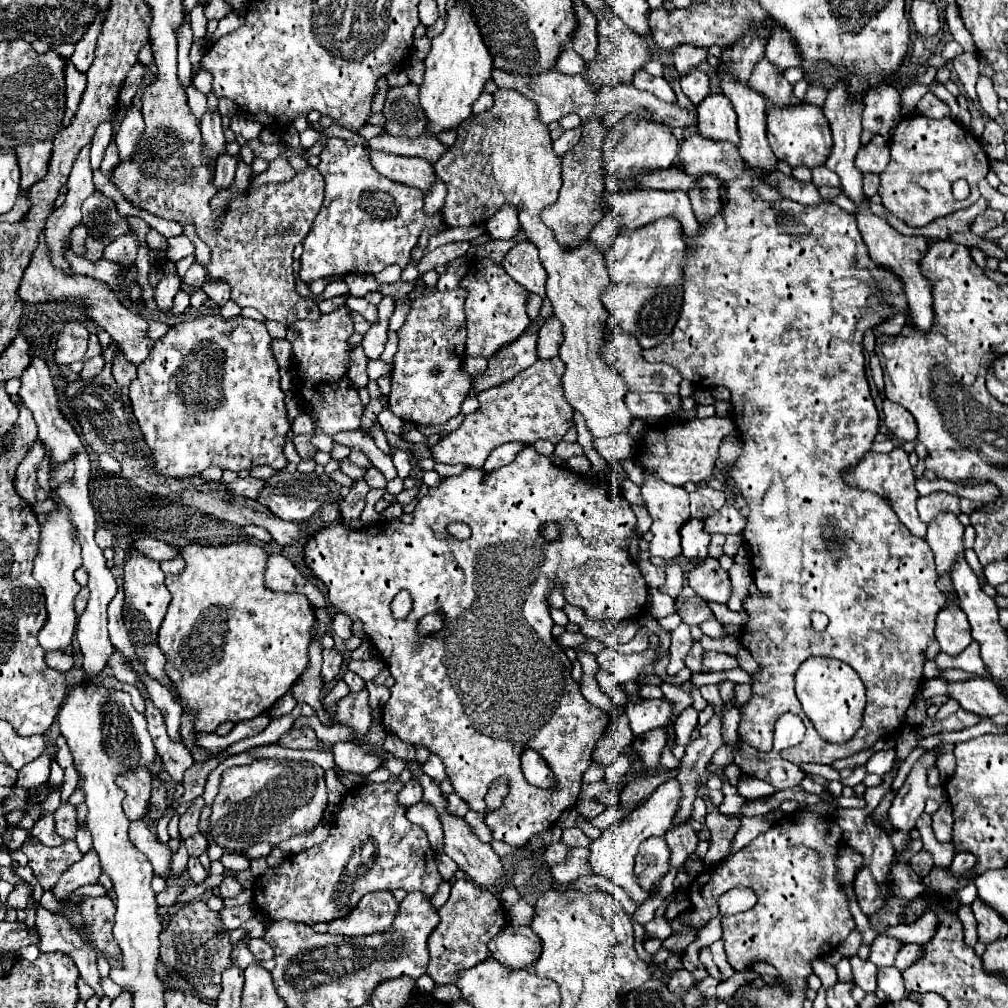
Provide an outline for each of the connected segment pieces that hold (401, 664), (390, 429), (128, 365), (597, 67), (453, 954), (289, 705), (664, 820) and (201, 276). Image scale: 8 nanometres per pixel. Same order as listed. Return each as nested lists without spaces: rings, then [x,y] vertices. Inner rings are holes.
[[[525,447],[523,451],[517,453],[515,461],[495,469],[495,471],[483,471],[483,469],[467,469],[465,473],[461,473],[459,477],[447,477],[443,479],[443,483],[439,487],[431,487],[429,493],[419,499],[415,511],[413,511],[413,523],[403,523],[399,519],[395,521],[377,521],[373,525],[367,525],[363,529],[345,529],[341,525],[331,525],[327,529],[321,529],[319,533],[315,533],[309,543],[305,545],[305,561],[311,567],[311,571],[327,585],[329,589],[329,601],[335,607],[335,611],[345,611],[351,619],[361,619],[365,625],[365,633],[371,639],[371,643],[375,645],[375,649],[379,651],[379,655],[383,657],[383,661],[387,663],[391,677],[395,679],[395,685],[391,687],[391,699],[385,703],[383,707],[383,725],[387,731],[399,735],[403,741],[411,743],[411,745],[423,745],[429,751],[437,753],[441,757],[441,761],[447,767],[447,777],[453,783],[453,789],[457,791],[457,795],[461,795],[467,803],[469,809],[485,813],[485,823],[487,827],[493,831],[493,839],[499,839],[503,843],[509,843],[513,847],[525,847],[527,841],[533,835],[543,833],[545,829],[549,829],[565,809],[573,807],[577,803],[577,795],[581,791],[581,775],[583,771],[591,765],[591,755],[595,751],[595,743],[601,739],[603,731],[607,729],[611,717],[609,713],[605,713],[603,709],[587,703],[579,691],[579,685],[571,679],[571,663],[565,655],[565,651],[561,649],[561,645],[553,639],[551,629],[553,629],[553,619],[545,613],[547,611],[547,593],[555,583],[565,583],[565,599],[567,603],[577,605],[579,609],[583,609],[583,613],[593,619],[593,621],[623,621],[623,619],[635,619],[639,615],[645,613],[647,607],[647,595],[649,595],[649,587],[637,567],[637,563],[631,559],[629,555],[629,545],[633,543],[633,539],[639,539],[639,535],[635,533],[635,525],[637,525],[637,517],[631,511],[627,499],[623,495],[611,495],[603,485],[599,483],[591,483],[585,475],[575,473],[567,467],[559,467],[553,465],[549,461],[549,457],[541,455],[535,451],[535,447]],[[453,521],[461,521],[465,525],[469,525],[471,529],[471,537],[465,541],[455,539],[449,531],[447,525]],[[547,521],[559,521],[563,525],[563,533],[557,541],[545,541],[539,533],[539,529],[547,523]],[[407,589],[413,597],[413,609],[411,615],[407,619],[393,619],[391,617],[391,601],[393,597],[401,591]],[[429,611],[443,611],[445,613],[445,623],[441,627],[439,633],[429,635],[425,639],[417,639],[415,629],[417,623],[423,615],[427,615]],[[467,687],[471,687],[471,691],[475,691],[475,687],[495,687],[495,699],[499,699],[499,703],[503,703],[503,707],[507,707],[507,711],[511,711],[511,723],[523,723],[523,731],[531,731],[531,739],[495,739],[495,735],[483,735],[483,731],[479,731],[479,727],[475,727],[475,723],[471,723],[471,715],[467,715],[467,707],[463,707],[463,695],[467,695]],[[523,749],[535,749],[537,753],[541,753],[541,757],[547,761],[549,769],[555,775],[555,783],[549,789],[541,789],[535,785],[529,785],[527,779],[521,773],[521,765],[519,765],[519,757]],[[505,777],[509,781],[509,791],[507,797],[503,801],[503,805],[499,809],[493,811],[485,811],[487,803],[485,803],[485,795],[489,791],[489,787],[493,785],[493,781]]]
[[[385,407],[385,409],[379,413],[377,421],[383,425],[385,433],[395,433],[395,435],[399,435],[399,433],[401,433],[401,429],[403,429],[403,425],[405,425],[405,423],[403,423],[403,419],[399,419],[397,415],[391,415],[389,407]]]
[[[121,351],[115,355],[111,371],[113,371],[115,381],[117,381],[121,387],[129,387],[131,381],[135,379],[135,375],[137,375],[137,367],[135,367],[131,361],[127,361]]]
[[[609,7],[593,11],[593,15],[597,17],[597,23],[599,23],[599,27],[597,27],[597,33],[599,33],[599,61],[593,63],[591,67],[587,65],[585,77],[595,87],[631,83],[635,71],[641,69],[643,63],[649,61],[649,45],[647,45],[647,41],[641,35],[637,35],[635,31],[631,31],[625,23],[615,19],[615,15],[611,15]]]
[[[457,879],[451,887],[447,903],[439,909],[439,915],[441,923],[435,927],[427,943],[431,955],[427,975],[437,985],[447,985],[459,981],[459,971],[475,967],[491,957],[487,943],[499,935],[503,927],[507,927],[507,913],[493,891],[479,889],[479,885],[475,885],[471,879]]]
[[[287,693],[287,695],[283,695],[283,697],[267,711],[267,715],[269,715],[271,719],[279,719],[279,717],[283,717],[283,715],[289,715],[289,713],[293,711],[293,707],[295,707],[295,699],[293,699],[291,693]]]
[[[673,779],[673,781],[667,781],[663,785],[659,785],[653,795],[647,799],[647,803],[639,809],[635,809],[631,813],[631,817],[619,825],[619,827],[609,827],[607,831],[603,831],[597,839],[591,841],[589,849],[591,849],[591,855],[589,855],[589,863],[593,867],[593,871],[597,875],[605,875],[609,877],[615,885],[619,885],[631,899],[643,903],[647,899],[647,891],[641,889],[637,877],[633,875],[633,859],[639,851],[639,845],[651,837],[651,835],[659,835],[663,837],[665,831],[673,825],[673,817],[675,813],[679,811],[679,805],[681,805],[681,783],[679,779]]]
[[[195,261],[195,263],[189,267],[189,271],[185,273],[183,281],[189,283],[189,285],[193,285],[193,287],[201,287],[203,281],[205,281],[205,265],[199,263],[199,261]]]

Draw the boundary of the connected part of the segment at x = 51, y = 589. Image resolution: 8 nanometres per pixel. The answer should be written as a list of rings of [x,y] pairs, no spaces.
[[[51,491],[51,497],[59,505],[59,509],[49,513],[47,523],[41,529],[39,555],[35,559],[35,569],[33,569],[33,577],[43,587],[45,607],[47,607],[47,621],[41,627],[41,631],[37,633],[37,641],[41,647],[45,647],[47,653],[65,651],[69,645],[73,645],[73,635],[77,631],[77,615],[73,609],[73,599],[81,589],[81,585],[73,577],[75,569],[81,567],[81,547],[75,539],[75,529],[71,525],[71,517],[69,517],[67,507],[59,499],[55,499],[57,495],[53,491]]]

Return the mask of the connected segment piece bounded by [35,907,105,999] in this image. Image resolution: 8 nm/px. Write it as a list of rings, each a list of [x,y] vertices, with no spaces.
[[[41,907],[41,911],[37,911],[35,927],[39,929],[39,935],[41,935],[39,949],[43,953],[63,951],[65,955],[69,955],[75,961],[75,965],[79,967],[83,981],[93,987],[97,997],[103,999],[105,993],[99,985],[101,973],[97,969],[97,949],[93,945],[89,945],[77,933],[77,929],[71,925],[71,919],[59,917],[59,915]]]

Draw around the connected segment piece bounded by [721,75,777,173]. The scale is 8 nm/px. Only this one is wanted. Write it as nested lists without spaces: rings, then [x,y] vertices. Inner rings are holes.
[[[727,75],[723,77],[723,95],[733,103],[733,109],[737,113],[737,125],[739,125],[739,135],[741,135],[741,143],[739,143],[739,153],[745,159],[745,163],[749,163],[751,167],[763,169],[767,173],[775,173],[777,171],[777,159],[767,143],[765,137],[765,123],[767,123],[767,101],[763,99],[763,95],[755,93],[749,89],[749,85],[743,85],[739,81],[733,81],[731,77],[727,79]]]

